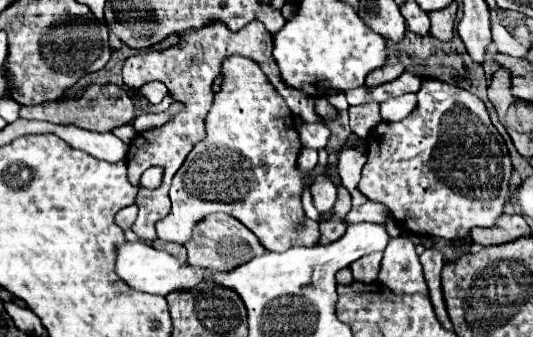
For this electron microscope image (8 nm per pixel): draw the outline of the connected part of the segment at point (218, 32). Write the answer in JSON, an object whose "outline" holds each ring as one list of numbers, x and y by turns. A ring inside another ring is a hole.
{"outline":[[258,20,246,24,238,32,230,32,224,24,212,24,212,26,200,28,198,32,184,32,180,36,180,46,174,46,170,50,146,52,146,54,140,52,136,56,130,56,124,62,124,68,122,68,124,84,130,90,138,92,140,86,144,86,152,80,160,80,160,82,166,84,168,94,172,96,172,102,182,102,184,104,184,110,174,114,170,118,170,122,166,122,164,126,158,126,158,128,152,128,152,130,146,130,146,132,138,132,138,134,130,124,112,130,112,134,118,136,126,144,136,136,130,142,130,152,128,152,126,160,128,160,128,178,130,178,132,184,138,186,138,196,136,196,138,218,136,218,132,230,140,238,154,240,156,238,154,224,158,220,162,220,164,216,168,216,168,212,170,212,170,198,168,198,170,180,178,172,178,168,182,166,182,162,186,160,186,156,194,148,194,144,200,142,202,136,206,136,204,134,204,120,206,120,206,114,208,114,208,110,212,106,212,98,214,98,212,82,220,74,222,60,226,56,232,56,232,54,242,54,242,56,254,60,256,64,260,64,260,68,270,78,270,82,274,84,278,94,288,102,290,110,294,114,302,116,304,122,318,122,318,116,314,112,314,100,310,100,310,96,302,96,302,92,298,92,294,88,286,88,286,84,282,84,282,80,278,76,278,66,274,64,274,56,272,56,272,34,266,32,264,24,258,22],[150,166,160,166,164,170,162,184,156,190,146,190,146,188,140,186,140,176]]}

